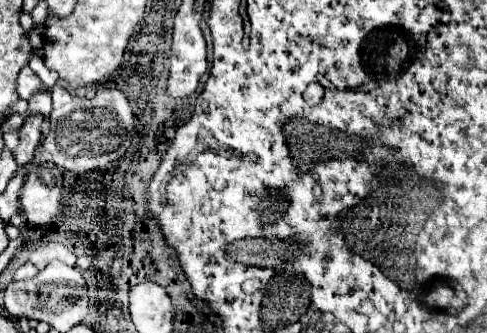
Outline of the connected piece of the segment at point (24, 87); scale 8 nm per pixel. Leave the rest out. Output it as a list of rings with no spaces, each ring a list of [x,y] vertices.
[[[29,66],[21,68],[19,78],[17,78],[17,94],[19,94],[19,98],[29,100],[29,96],[33,96],[33,94],[35,94],[37,90],[41,90],[41,88],[43,88],[43,84],[41,84],[41,80],[37,78],[37,74],[35,74]]]

